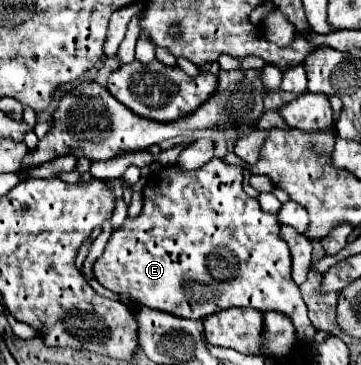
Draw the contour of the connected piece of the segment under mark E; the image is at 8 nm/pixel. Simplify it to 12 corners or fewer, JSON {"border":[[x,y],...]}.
{"border":[[243,167],[149,175],[95,263],[183,319],[229,307],[315,327]]}

